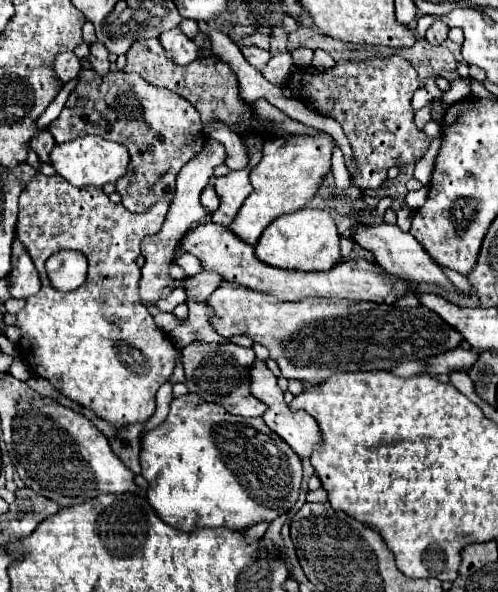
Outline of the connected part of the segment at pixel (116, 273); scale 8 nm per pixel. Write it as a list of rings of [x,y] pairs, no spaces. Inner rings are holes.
[[[38,172],[20,194],[16,232],[24,248],[30,252],[30,258],[40,274],[42,288],[38,294],[26,298],[26,306],[16,314],[16,326],[22,330],[22,338],[18,340],[18,356],[30,364],[36,376],[46,378],[62,396],[92,410],[98,418],[106,420],[114,428],[124,428],[128,424],[138,424],[152,418],[156,410],[156,392],[164,382],[170,380],[178,358],[172,338],[156,328],[146,306],[138,304],[140,268],[136,266],[136,258],[140,256],[140,242],[144,236],[152,236],[162,228],[168,206],[170,204],[162,200],[144,214],[132,214],[122,204],[110,202],[100,188],[76,188],[62,176],[48,178],[42,172]],[[58,250],[80,250],[88,258],[86,282],[74,292],[58,292],[48,282],[44,262]]]

